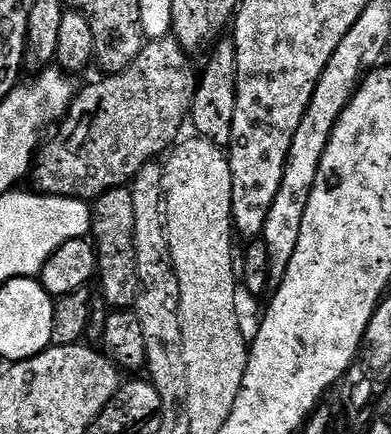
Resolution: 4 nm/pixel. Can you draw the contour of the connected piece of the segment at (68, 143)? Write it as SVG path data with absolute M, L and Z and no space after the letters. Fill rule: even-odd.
M151 39L130 67L123 72L103 75L103 80L88 85L83 92L81 89L61 125L66 137L51 148L43 147L37 157L32 169L33 187L47 196L67 196L87 202L97 201L114 188L125 189L146 163L161 157L161 152L165 153L179 139L178 131L191 115L200 72L194 69L189 55L191 53L177 39Z

